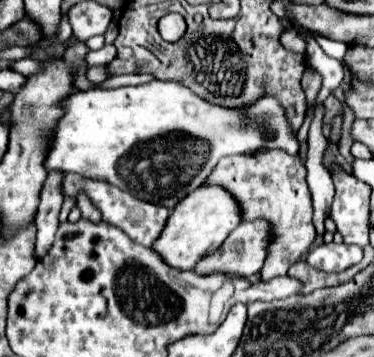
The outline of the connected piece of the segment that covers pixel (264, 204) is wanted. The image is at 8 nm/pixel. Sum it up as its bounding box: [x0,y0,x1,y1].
[207,150,315,280]

